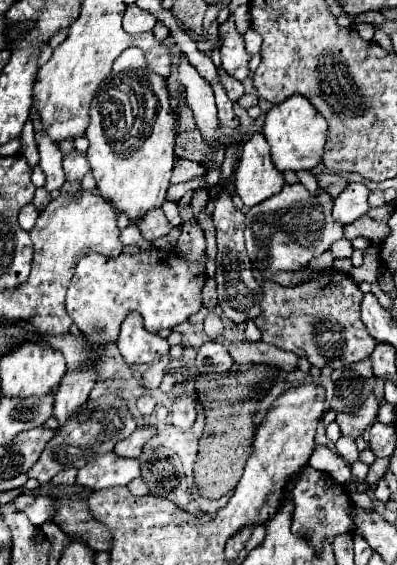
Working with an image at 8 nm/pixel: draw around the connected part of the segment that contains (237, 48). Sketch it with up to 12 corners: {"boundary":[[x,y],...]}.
{"boundary":[[234,17],[220,25],[222,67],[242,81],[248,75],[250,55]]}

